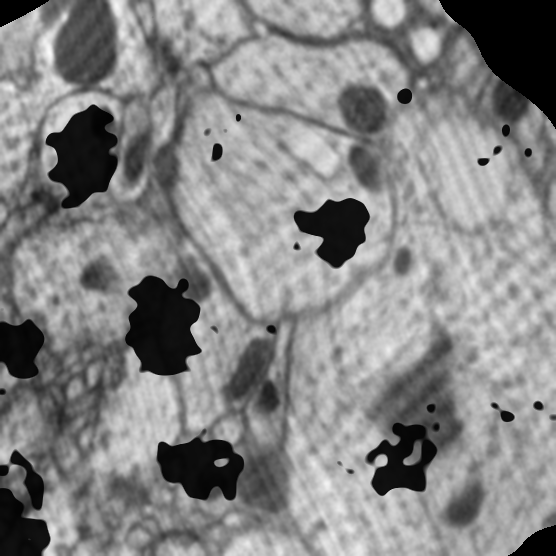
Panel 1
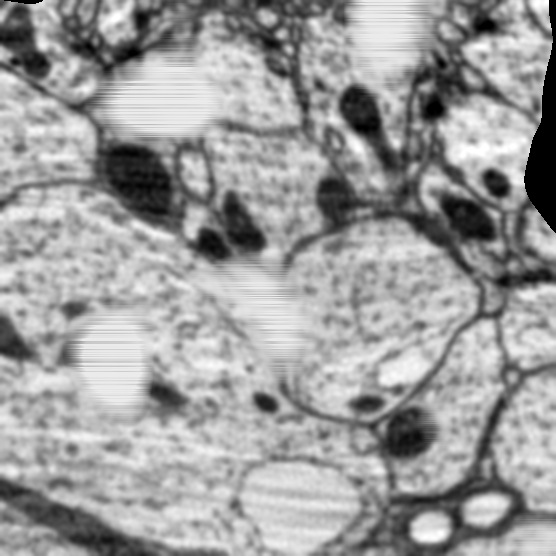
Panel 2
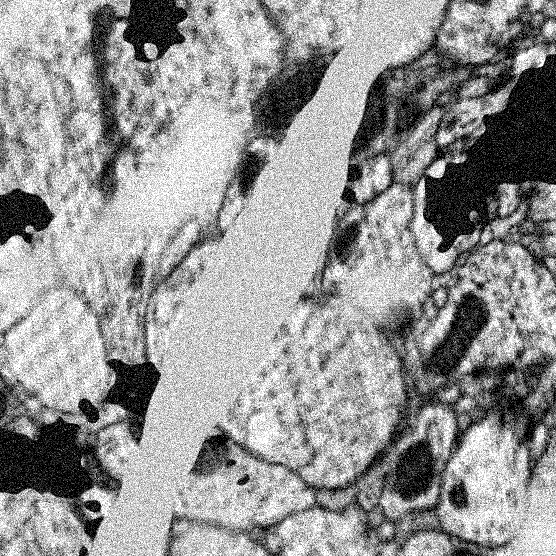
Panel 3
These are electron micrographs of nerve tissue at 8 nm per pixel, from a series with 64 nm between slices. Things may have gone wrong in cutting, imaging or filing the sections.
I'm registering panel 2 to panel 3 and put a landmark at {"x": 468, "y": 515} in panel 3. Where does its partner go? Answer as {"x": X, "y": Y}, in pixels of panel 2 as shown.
{"x": 515, "y": 178}

